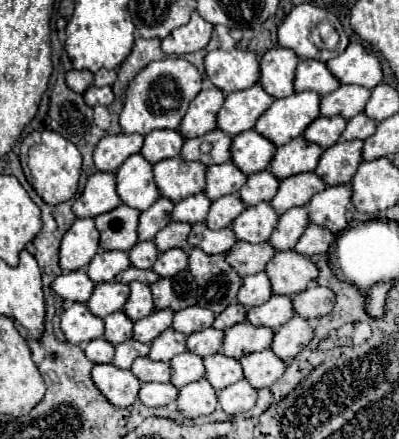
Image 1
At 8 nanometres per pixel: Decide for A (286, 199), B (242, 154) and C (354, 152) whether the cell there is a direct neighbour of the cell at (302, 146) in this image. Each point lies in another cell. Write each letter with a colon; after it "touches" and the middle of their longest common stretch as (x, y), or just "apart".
A: touches (297, 173)
B: touches (272, 157)
C: touches (318, 160)

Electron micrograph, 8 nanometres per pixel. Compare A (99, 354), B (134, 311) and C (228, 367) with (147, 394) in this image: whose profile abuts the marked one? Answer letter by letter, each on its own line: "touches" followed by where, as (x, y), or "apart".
A: apart
B: apart
C: apart

